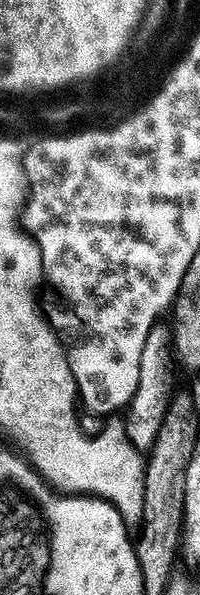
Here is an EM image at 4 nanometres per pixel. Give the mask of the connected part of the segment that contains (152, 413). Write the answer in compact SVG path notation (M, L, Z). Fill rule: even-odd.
M161 322L154 326L151 334L147 334L147 342L143 342L143 355L139 358L139 386L135 386L135 394L129 399L123 421L125 436L137 450L148 450L153 447L155 434L159 434L159 426L163 426L163 418L175 392L172 378L172 344L172 333L166 325L164 328L164 323Z

